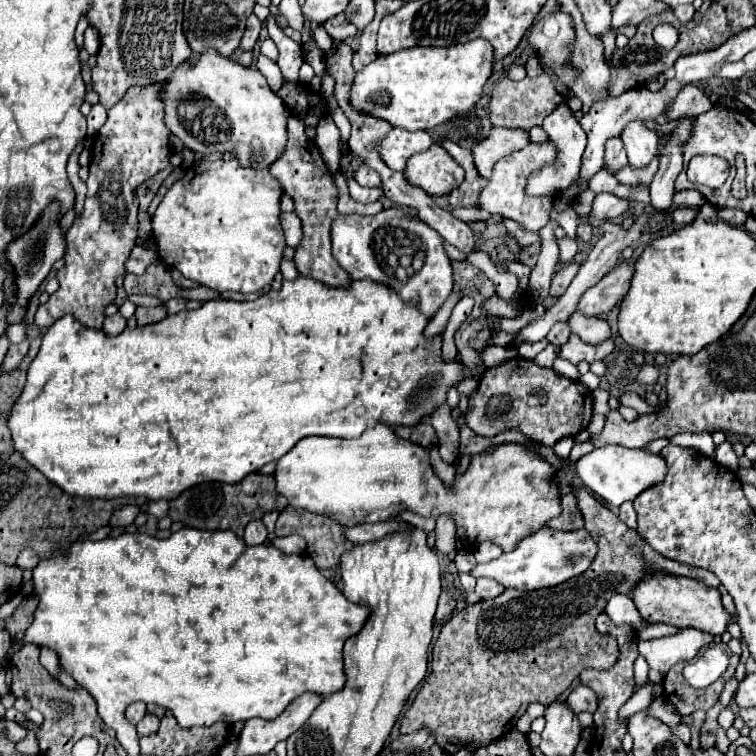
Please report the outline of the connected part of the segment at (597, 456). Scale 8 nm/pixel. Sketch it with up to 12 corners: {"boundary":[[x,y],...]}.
{"boundary":[[594,448],[576,462],[586,488],[620,506],[666,476],[662,454]]}

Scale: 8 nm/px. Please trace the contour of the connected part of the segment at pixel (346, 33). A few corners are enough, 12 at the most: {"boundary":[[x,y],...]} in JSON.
{"boundary":[[344,14],[322,24],[330,38],[342,42],[358,32]]}

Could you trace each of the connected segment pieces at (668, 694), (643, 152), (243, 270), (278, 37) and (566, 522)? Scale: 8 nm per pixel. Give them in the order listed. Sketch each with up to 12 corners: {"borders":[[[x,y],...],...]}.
{"borders":[[[730,652],[728,670],[708,688],[692,688],[680,661],[662,682],[664,698],[680,716],[708,710],[734,674],[738,656]],[[642,120],[626,124],[620,138],[634,168],[648,164],[658,136]],[[198,162],[158,204],[162,260],[216,292],[280,270],[282,188]],[[268,16],[268,34],[278,48],[276,64],[284,80],[298,82],[302,46]],[[570,492],[562,494],[560,516],[548,520],[552,530],[584,526]]]}

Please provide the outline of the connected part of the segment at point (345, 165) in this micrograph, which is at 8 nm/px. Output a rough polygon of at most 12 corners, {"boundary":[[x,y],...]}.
{"boundary":[[352,150],[340,156],[340,170],[344,178],[354,178],[356,170],[364,164]]}

